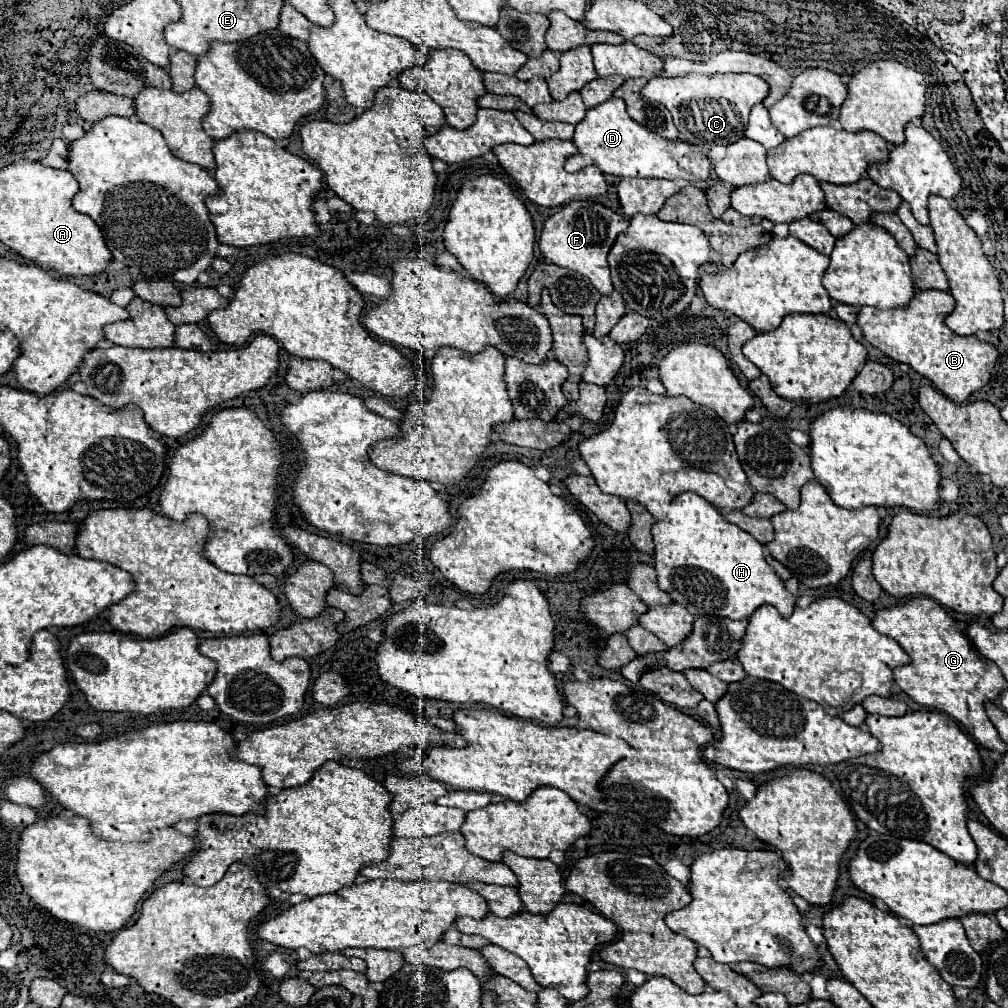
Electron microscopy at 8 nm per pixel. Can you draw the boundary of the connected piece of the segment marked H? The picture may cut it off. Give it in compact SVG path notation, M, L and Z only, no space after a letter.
M677 495L663 519L651 527L655 543L657 587L693 615L717 615L749 619L763 603L773 605L781 615L791 615L795 597L767 565L763 545L749 533L729 523L711 503L699 495Z

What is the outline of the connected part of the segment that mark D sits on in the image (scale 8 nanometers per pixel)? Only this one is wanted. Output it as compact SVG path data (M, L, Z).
M611 97L611 99L603 101L601 105L587 109L583 121L575 125L573 143L577 147L577 153L567 157L567 161L565 161L565 171L569 171L569 173L575 173L587 165L595 165L603 173L617 175L617 177L659 177L659 179L683 179L683 181L697 183L697 181L707 181L711 175L711 163L705 153L693 153L691 147L687 143L683 143L681 139L669 143L667 139L661 139L659 135L649 133L643 125L635 123L627 115L625 103L619 97Z

